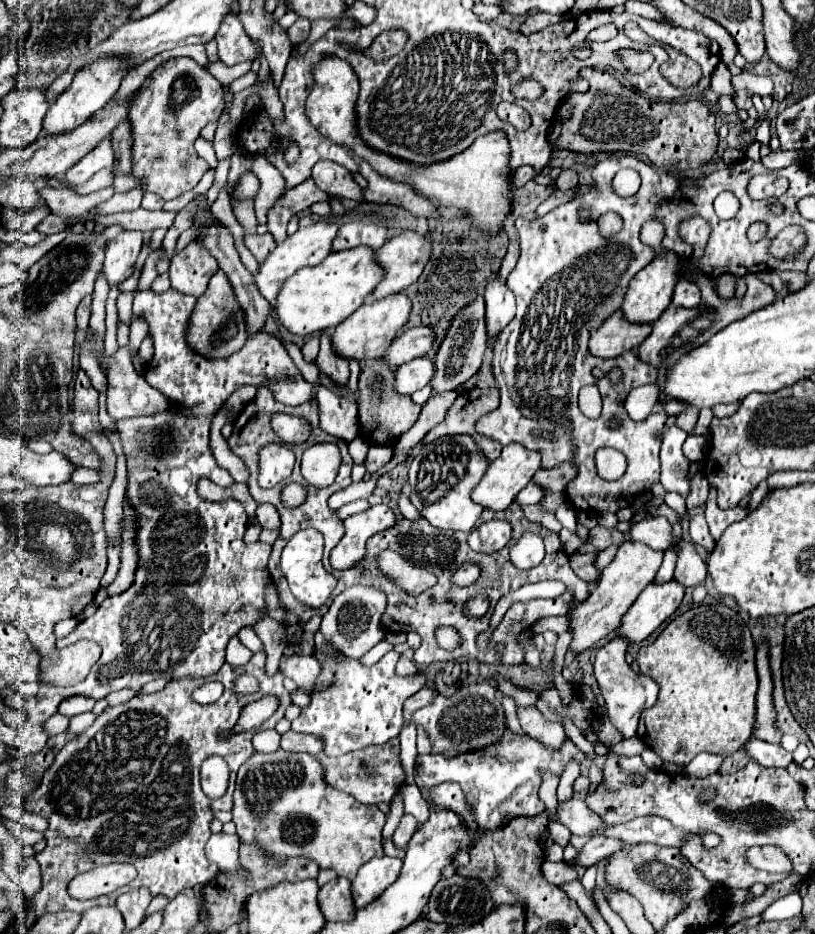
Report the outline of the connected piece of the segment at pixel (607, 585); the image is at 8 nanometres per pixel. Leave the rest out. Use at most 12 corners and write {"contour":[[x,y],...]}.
{"contour":[[626,541],[568,615],[574,655],[614,633],[664,553]]}

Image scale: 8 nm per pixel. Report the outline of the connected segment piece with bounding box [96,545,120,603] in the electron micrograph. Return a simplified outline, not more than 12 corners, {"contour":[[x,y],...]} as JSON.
{"contour":[[108,545],[108,569],[102,577],[102,593],[108,597],[106,587],[114,581],[120,565],[120,545]]}

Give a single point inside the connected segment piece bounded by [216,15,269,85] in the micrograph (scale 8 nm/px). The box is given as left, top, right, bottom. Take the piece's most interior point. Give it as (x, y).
(234, 44)

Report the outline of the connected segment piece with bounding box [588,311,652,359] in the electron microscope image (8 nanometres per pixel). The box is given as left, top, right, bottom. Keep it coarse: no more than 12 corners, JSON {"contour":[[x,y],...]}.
{"contour":[[606,319],[588,341],[594,357],[620,357],[638,347],[652,325]]}

